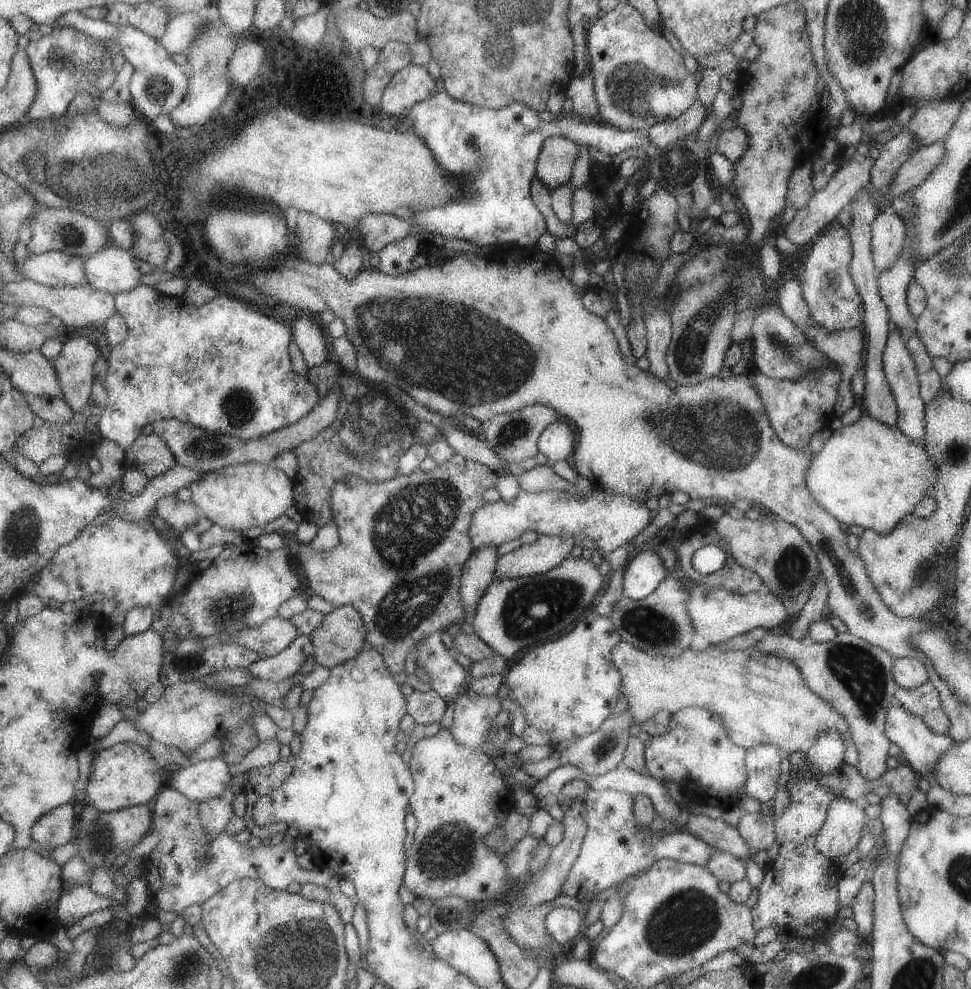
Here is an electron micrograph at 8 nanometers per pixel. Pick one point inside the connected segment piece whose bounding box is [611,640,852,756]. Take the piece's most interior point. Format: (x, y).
(762, 699)

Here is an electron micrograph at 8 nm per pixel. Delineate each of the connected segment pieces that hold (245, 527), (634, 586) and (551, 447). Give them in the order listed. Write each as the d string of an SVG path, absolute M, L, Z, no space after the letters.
M240 463L228 465L223 469L208 473L198 483L191 487L192 500L198 505L201 518L209 518L214 524L224 526L233 531L248 531L252 526L264 527L287 512L296 504L296 483L292 477L282 469L278 470L268 463Z
M638 550L623 568L623 596L635 601L640 600L654 592L667 574L668 570L658 551Z
M558 419L549 424L539 436L537 447L551 464L565 460L575 449L577 437L566 420Z

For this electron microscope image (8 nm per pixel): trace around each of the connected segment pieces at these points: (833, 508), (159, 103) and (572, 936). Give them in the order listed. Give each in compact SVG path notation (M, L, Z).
M863 411L854 424L842 425L833 431L820 452L813 455L805 483L826 512L846 528L856 524L885 535L892 532L905 516L912 514L924 496L932 493L939 475L937 468L924 444L913 441L896 426L874 420Z
M70 11L62 15L54 24L55 28L65 29L71 27L84 31L96 41L115 40L122 48L126 60L130 61L135 68L131 82L133 92L132 105L148 118L154 120L160 114L171 114L171 112L188 96L191 87L191 66L176 64L172 53L160 44L160 41L144 31L134 27L122 27L113 25L104 19L91 19L83 12Z
M559 906L553 908L545 918L545 929L558 945L569 940L578 940L583 936L583 914L572 907Z

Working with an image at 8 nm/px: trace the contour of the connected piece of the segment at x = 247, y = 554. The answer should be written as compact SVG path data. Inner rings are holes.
M248 540L239 545L229 545L226 549L212 560L208 569L200 570L199 578L193 579L194 571L187 581L187 586L182 596L182 612L184 616L191 620L192 630L198 637L215 637L229 630L232 635L238 635L243 630L252 627L261 627L264 623L274 617L281 616L281 608L290 599L297 597L298 590L302 586L300 576L294 572L292 566L292 554L288 547L275 551L260 548L255 540Z

